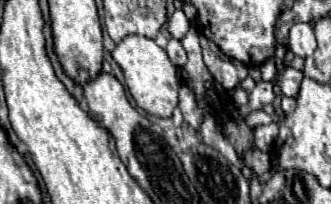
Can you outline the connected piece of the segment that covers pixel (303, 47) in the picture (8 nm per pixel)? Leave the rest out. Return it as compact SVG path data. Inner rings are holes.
M293 24L291 32L289 32L289 46L295 52L295 56L307 58L315 52L315 34L313 34L313 26L311 24Z

